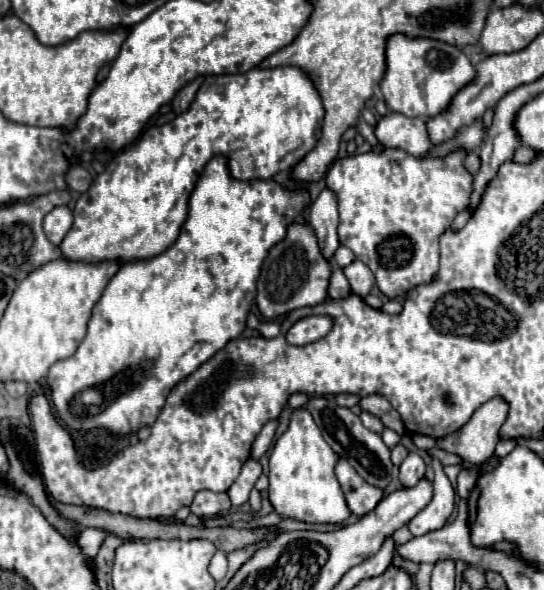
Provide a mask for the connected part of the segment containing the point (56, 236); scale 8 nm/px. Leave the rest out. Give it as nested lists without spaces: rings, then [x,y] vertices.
[[[68,206],[54,208],[52,212],[48,212],[44,216],[44,224],[42,226],[44,226],[44,234],[48,236],[48,240],[54,246],[58,246],[64,240],[66,232],[72,228],[72,212],[70,212],[70,208]]]

